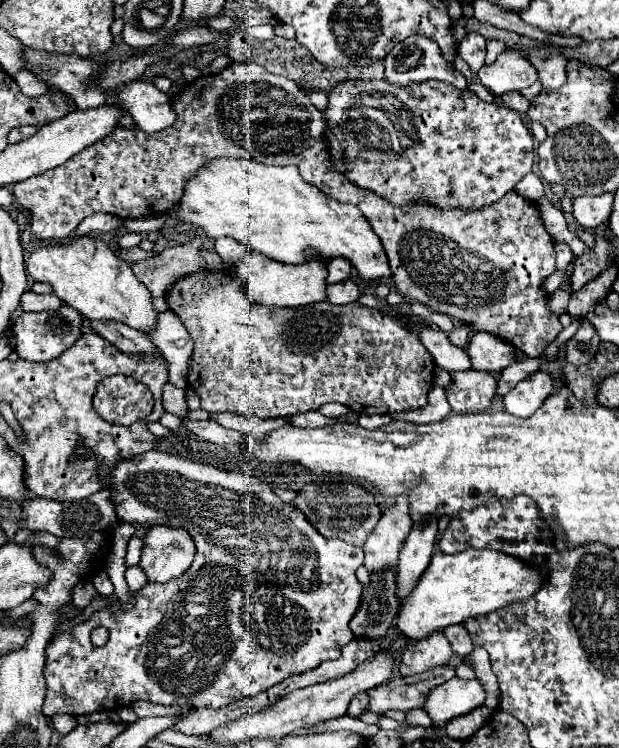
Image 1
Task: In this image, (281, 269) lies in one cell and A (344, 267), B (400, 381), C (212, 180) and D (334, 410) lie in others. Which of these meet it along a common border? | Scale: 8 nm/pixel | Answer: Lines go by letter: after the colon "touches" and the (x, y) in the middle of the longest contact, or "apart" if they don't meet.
A: touches (327, 272)
B: touches (267, 304)
C: touches (289, 263)
D: apart

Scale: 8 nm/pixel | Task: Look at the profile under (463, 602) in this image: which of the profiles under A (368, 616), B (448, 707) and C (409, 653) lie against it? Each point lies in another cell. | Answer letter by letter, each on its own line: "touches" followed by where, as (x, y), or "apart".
A: touches (398, 607)
B: apart
C: touches (425, 636)

